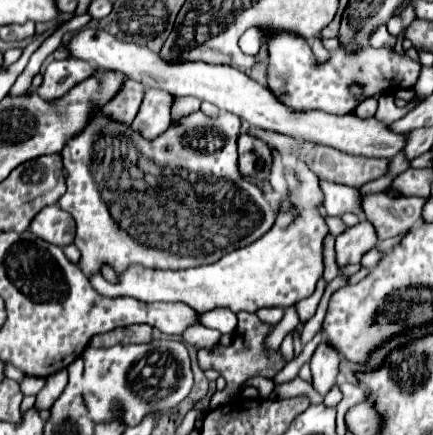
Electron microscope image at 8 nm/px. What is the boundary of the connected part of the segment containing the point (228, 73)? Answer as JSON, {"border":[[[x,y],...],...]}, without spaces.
{"border":[[[84,28],[78,36],[72,38],[68,44],[74,58],[88,60],[100,68],[116,70],[126,74],[128,78],[144,84],[144,88],[160,88],[170,92],[172,96],[194,96],[206,102],[216,104],[220,110],[236,114],[242,122],[266,130],[274,130],[280,134],[288,134],[292,138],[316,142],[334,146],[336,150],[342,150],[346,154],[354,156],[374,156],[374,158],[394,158],[402,146],[406,136],[394,134],[384,122],[378,122],[376,118],[360,120],[354,114],[338,116],[328,114],[322,110],[290,110],[274,92],[270,92],[266,86],[260,86],[252,78],[248,78],[244,72],[232,66],[214,66],[206,62],[182,62],[182,64],[170,64],[162,62],[156,52],[146,50],[144,46],[132,44],[132,42],[118,42],[114,36],[106,34],[104,30],[92,30]]]}

